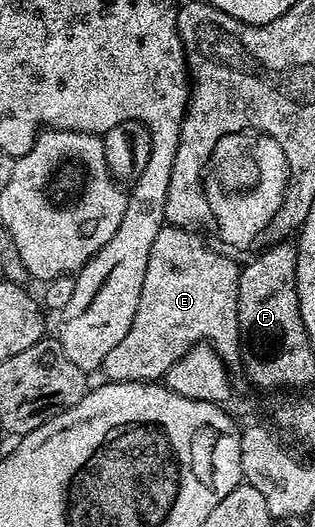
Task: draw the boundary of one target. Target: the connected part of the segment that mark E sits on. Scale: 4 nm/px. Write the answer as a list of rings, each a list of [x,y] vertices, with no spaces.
[[[164,224],[161,232],[157,232],[157,240],[153,240],[153,248],[149,251],[145,284],[141,284],[141,300],[137,300],[133,324],[129,324],[129,332],[125,332],[125,337],[103,361],[101,374],[104,374],[102,377],[106,381],[158,383],[165,378],[173,364],[199,343],[210,343],[227,364],[240,361],[237,308],[240,263],[223,254],[222,249],[214,245],[206,246],[198,236],[190,229],[170,224]]]

